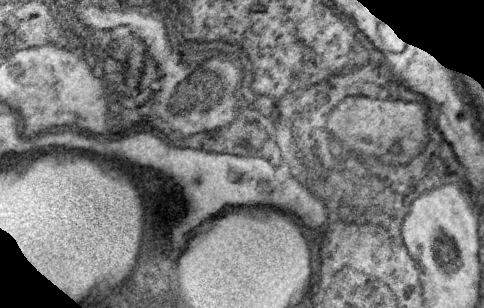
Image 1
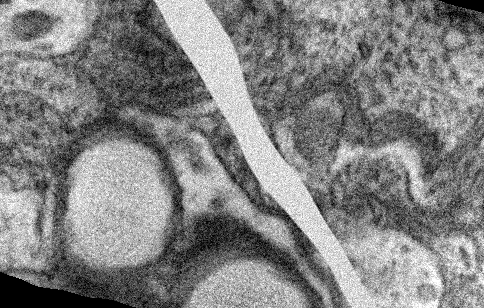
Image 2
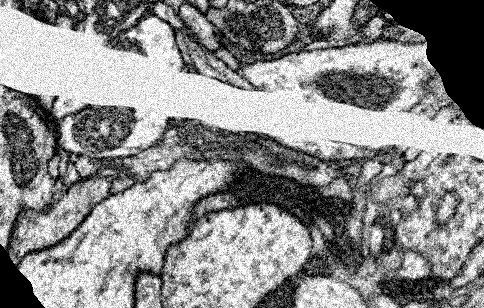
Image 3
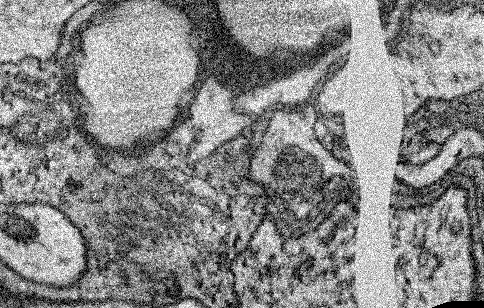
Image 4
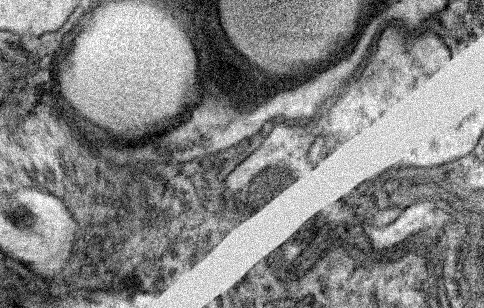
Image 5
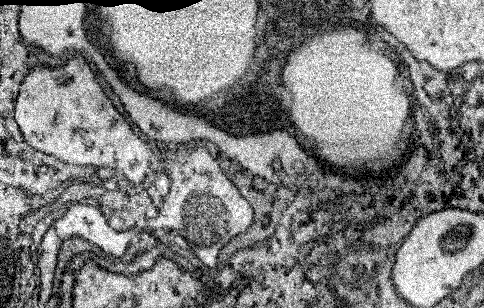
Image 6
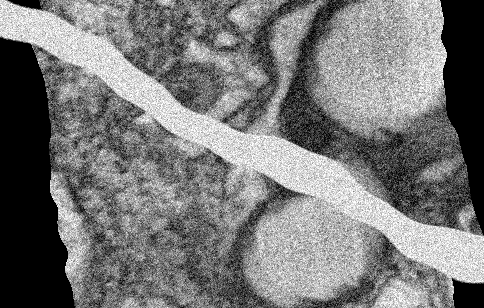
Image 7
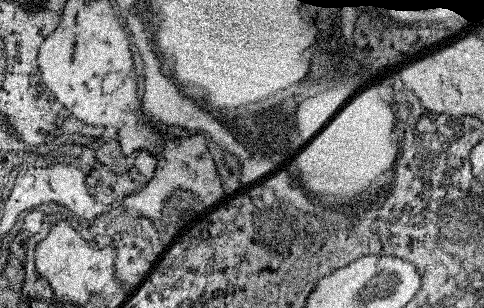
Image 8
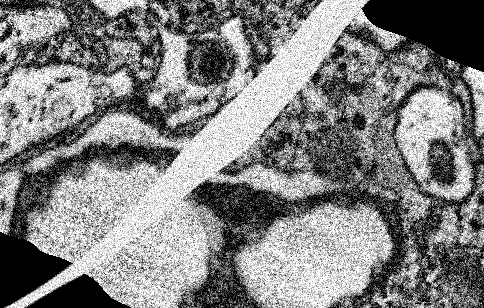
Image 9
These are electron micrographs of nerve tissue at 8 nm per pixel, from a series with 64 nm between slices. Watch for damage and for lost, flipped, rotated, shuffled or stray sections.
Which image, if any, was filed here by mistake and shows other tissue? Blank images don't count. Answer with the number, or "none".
3

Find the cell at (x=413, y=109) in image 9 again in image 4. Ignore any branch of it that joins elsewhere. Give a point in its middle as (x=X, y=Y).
(x=39, y=242)

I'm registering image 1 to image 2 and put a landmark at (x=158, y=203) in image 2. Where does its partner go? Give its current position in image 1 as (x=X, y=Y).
(x=226, y=233)

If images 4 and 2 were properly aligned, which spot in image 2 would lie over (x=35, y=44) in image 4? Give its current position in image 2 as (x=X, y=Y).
(x=23, y=197)

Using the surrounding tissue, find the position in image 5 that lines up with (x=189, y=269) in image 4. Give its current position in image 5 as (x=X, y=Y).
(x=151, y=265)

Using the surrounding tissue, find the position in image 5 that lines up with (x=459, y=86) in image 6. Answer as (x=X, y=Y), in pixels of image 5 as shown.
(x=10, y=53)

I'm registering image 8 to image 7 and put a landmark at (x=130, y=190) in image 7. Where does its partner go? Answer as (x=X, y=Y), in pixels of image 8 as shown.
(x=219, y=271)

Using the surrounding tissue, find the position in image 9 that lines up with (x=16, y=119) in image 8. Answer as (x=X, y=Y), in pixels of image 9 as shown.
(x=26, y=18)

